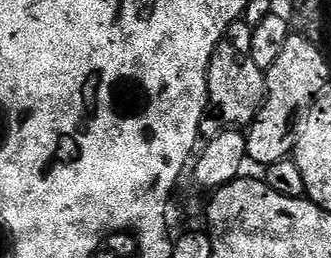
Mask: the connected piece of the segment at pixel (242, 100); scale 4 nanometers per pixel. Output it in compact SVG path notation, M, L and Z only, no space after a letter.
M244 21L233 23L231 27L223 33L216 49L212 53L212 61L208 65L208 118L203 122L201 134L207 140L212 140L222 131L231 129L246 129L254 122L254 118L260 113L260 109L266 100L266 73L256 65L252 58L252 33L253 27L249 27Z

